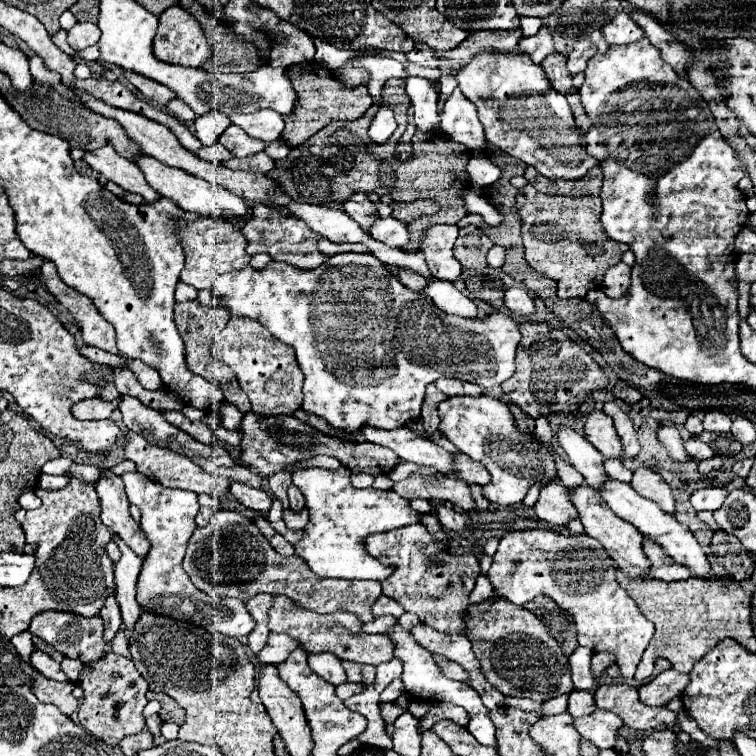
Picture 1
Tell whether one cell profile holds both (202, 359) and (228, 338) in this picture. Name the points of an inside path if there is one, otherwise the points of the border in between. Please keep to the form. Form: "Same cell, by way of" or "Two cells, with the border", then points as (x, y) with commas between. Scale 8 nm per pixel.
Two cells, with the border (212, 342), (210, 348), (211, 353), (212, 356), (214, 358), (217, 358), (218, 360)

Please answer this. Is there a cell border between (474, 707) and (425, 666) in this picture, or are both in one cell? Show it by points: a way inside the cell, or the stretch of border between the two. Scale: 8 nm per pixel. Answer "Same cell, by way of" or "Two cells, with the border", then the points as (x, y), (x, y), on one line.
Same cell, by way of (444, 685)

